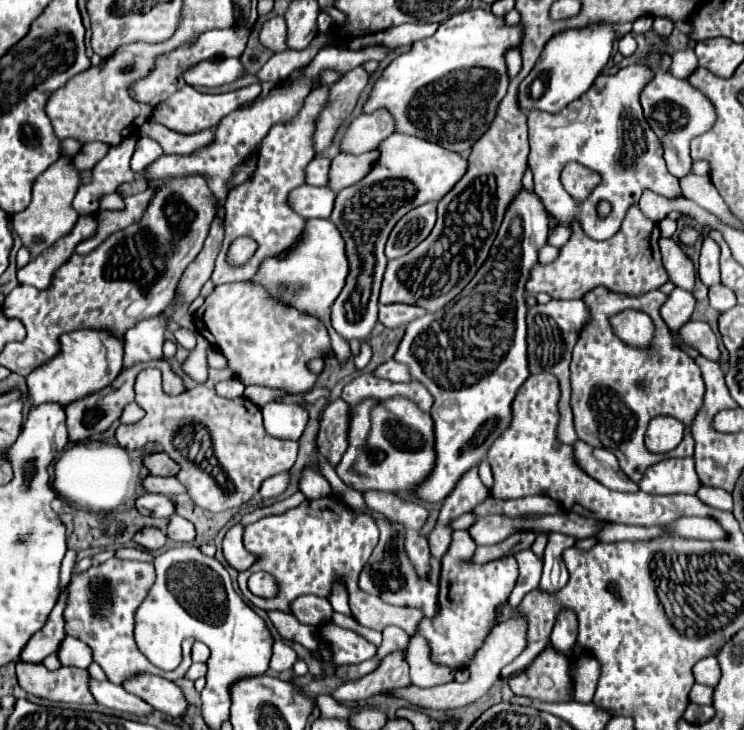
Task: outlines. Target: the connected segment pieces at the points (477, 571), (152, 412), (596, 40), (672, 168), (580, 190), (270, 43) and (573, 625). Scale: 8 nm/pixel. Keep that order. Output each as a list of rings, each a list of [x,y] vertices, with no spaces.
[[[456,530],[450,550],[442,558],[438,594],[440,612],[432,620],[424,618],[418,628],[418,634],[422,634],[432,648],[434,662],[452,668],[462,668],[482,646],[484,638],[496,624],[496,608],[508,600],[518,578],[518,562],[514,560],[514,556],[492,560],[488,564],[476,564],[472,562],[474,550],[476,544],[470,538],[468,530]]]
[[[146,368],[136,378],[136,402],[146,414],[136,424],[120,424],[116,428],[118,444],[128,450],[138,450],[136,444],[142,444],[142,442],[162,446],[162,450],[180,464],[180,472],[176,478],[188,488],[190,498],[198,506],[210,512],[224,512],[248,502],[260,490],[260,484],[266,478],[290,470],[292,464],[296,462],[298,442],[268,436],[262,426],[260,406],[256,406],[252,400],[244,396],[228,400],[228,398],[218,396],[216,390],[206,388],[206,384],[196,384],[194,388],[184,390],[184,394],[168,396],[162,392],[162,386],[160,386],[160,370]]]
[[[594,24],[580,30],[566,30],[556,34],[546,48],[542,50],[536,66],[532,72],[520,82],[518,86],[518,106],[528,114],[530,110],[544,110],[544,112],[560,112],[572,100],[580,98],[596,80],[596,76],[606,66],[608,58],[612,56],[612,42],[622,38],[626,32],[632,30],[632,24]]]
[[[649,52],[640,58],[637,64],[648,66],[654,74],[654,80],[648,82],[648,86],[640,92],[640,104],[644,108],[644,116],[652,130],[658,134],[662,146],[664,146],[664,160],[668,166],[668,172],[676,178],[682,178],[690,172],[692,160],[690,160],[690,140],[708,132],[716,122],[716,110],[712,102],[700,92],[698,88],[692,88],[688,80],[674,78],[672,72],[662,70],[661,58],[663,52]]]
[[[570,162],[562,170],[562,184],[566,192],[572,194],[576,200],[584,200],[594,186],[594,174],[592,170],[578,166],[578,162]]]
[[[273,17],[272,20],[268,20],[262,30],[260,30],[260,42],[274,50],[274,52],[284,52],[288,50],[286,44],[286,22],[283,17]]]
[[[560,610],[556,616],[556,626],[552,630],[550,642],[554,644],[556,650],[562,650],[564,654],[572,654],[572,646],[578,636],[578,620],[572,610]]]

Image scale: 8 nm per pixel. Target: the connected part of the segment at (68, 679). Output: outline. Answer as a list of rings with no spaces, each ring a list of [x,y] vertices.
[[[16,662],[16,674],[20,686],[38,696],[54,702],[74,702],[74,704],[94,704],[88,690],[88,670],[80,668],[60,668],[50,672],[44,664]]]

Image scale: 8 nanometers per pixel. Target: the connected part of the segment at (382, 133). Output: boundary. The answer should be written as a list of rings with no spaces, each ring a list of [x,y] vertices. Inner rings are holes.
[[[376,110],[372,114],[360,114],[352,124],[348,126],[340,150],[342,152],[352,152],[352,154],[364,154],[380,146],[388,134],[392,134],[394,128],[394,118],[388,114],[388,110]]]

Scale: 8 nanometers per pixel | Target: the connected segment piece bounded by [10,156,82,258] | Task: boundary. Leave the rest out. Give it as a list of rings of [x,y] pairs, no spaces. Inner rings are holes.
[[[60,156],[56,166],[50,166],[34,184],[34,196],[26,210],[12,214],[12,230],[22,240],[22,246],[30,250],[30,256],[36,258],[40,252],[50,248],[56,240],[66,236],[78,220],[78,212],[72,208],[72,198],[82,184],[80,170],[74,166],[70,156]]]

